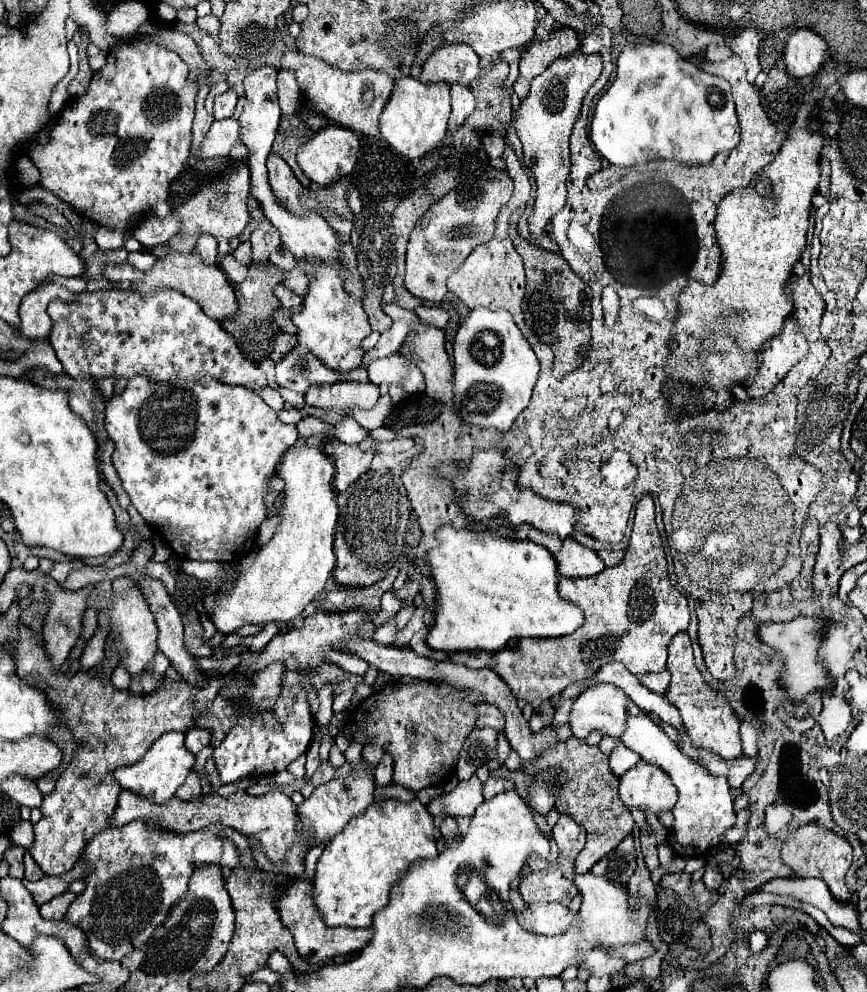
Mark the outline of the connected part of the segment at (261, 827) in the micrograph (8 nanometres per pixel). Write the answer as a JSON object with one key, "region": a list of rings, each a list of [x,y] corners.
{"region":[[[122,791],[118,799],[118,809],[112,815],[112,821],[108,823],[108,827],[122,827],[124,823],[132,823],[132,821],[148,821],[164,831],[174,831],[174,833],[190,833],[190,831],[208,827],[212,823],[220,823],[248,837],[258,869],[278,871],[288,875],[304,875],[304,855],[310,847],[306,847],[306,843],[300,839],[300,833],[298,833],[300,819],[296,813],[296,805],[282,791],[270,791],[260,797],[254,797],[246,791],[236,791],[228,797],[210,793],[204,797],[196,797],[192,801],[180,801],[172,797],[168,803],[162,803],[162,805],[152,803],[144,797],[138,797],[130,791]]]}

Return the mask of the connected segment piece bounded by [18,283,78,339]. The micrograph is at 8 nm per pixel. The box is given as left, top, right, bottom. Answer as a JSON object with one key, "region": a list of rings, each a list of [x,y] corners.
{"region":[[[44,283],[28,293],[20,303],[20,335],[28,339],[46,339],[50,335],[52,321],[46,309],[54,299],[72,303],[78,299],[78,293],[72,293],[56,283]]]}

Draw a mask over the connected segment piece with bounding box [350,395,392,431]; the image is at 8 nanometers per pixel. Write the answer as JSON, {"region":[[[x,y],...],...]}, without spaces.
{"region":[[[382,395],[372,409],[368,409],[368,411],[352,409],[350,417],[352,417],[354,421],[358,421],[366,431],[374,431],[374,429],[378,429],[378,427],[384,423],[384,417],[390,413],[390,409],[392,409],[392,399],[390,399],[390,395]]]}

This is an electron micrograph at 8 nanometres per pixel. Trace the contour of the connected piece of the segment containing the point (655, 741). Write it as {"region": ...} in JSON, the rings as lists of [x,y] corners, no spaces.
{"region":[[[640,713],[636,717],[628,715],[626,731],[622,733],[622,743],[636,751],[646,763],[662,767],[678,787],[680,799],[674,813],[674,825],[668,829],[668,843],[674,849],[674,853],[682,857],[702,857],[712,847],[718,847],[724,841],[724,835],[728,829],[736,823],[736,811],[734,811],[734,799],[730,795],[730,785],[726,777],[710,775],[702,765],[694,763],[690,757],[682,755],[682,751],[670,741],[670,737],[650,721],[646,713]]]}

